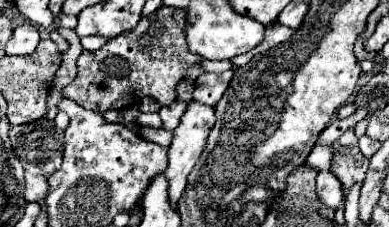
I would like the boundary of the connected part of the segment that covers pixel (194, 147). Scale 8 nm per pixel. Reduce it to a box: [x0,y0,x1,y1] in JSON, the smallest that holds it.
[165,101,215,207]

